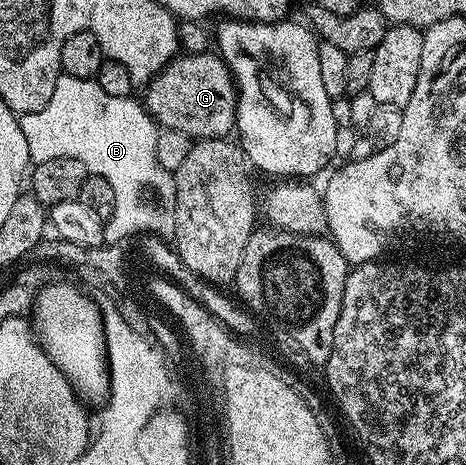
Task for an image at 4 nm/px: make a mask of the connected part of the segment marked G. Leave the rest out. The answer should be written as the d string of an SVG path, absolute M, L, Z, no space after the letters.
M209 51L207 53L192 54L184 53L183 55L177 55L172 58L172 61L163 69L161 73L157 73L146 86L146 92L148 94L142 97L143 104L146 106L149 113L152 115L152 120L156 122L157 126L164 129L173 129L174 131L180 131L182 134L190 137L191 139L199 139L202 141L208 141L212 137L227 138L229 134L235 130L236 127L236 80L232 78L232 72L228 70L228 64L226 64L221 57L215 52Z

